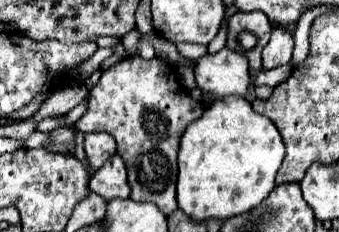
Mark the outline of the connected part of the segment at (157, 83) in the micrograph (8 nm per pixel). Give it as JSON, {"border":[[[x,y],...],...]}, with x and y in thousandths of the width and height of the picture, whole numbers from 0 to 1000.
{"border":[[[378,241],[301,310],[295,353],[260,405],[260,474],[224,526],[242,569],[313,569],[336,586],[348,664],[378,733],[389,862],[460,879],[484,931],[501,931],[519,888],[519,759],[525,759],[525,629],[555,534],[584,517],[602,448],[578,440],[537,379],[507,276],[478,250],[425,259]]]}

